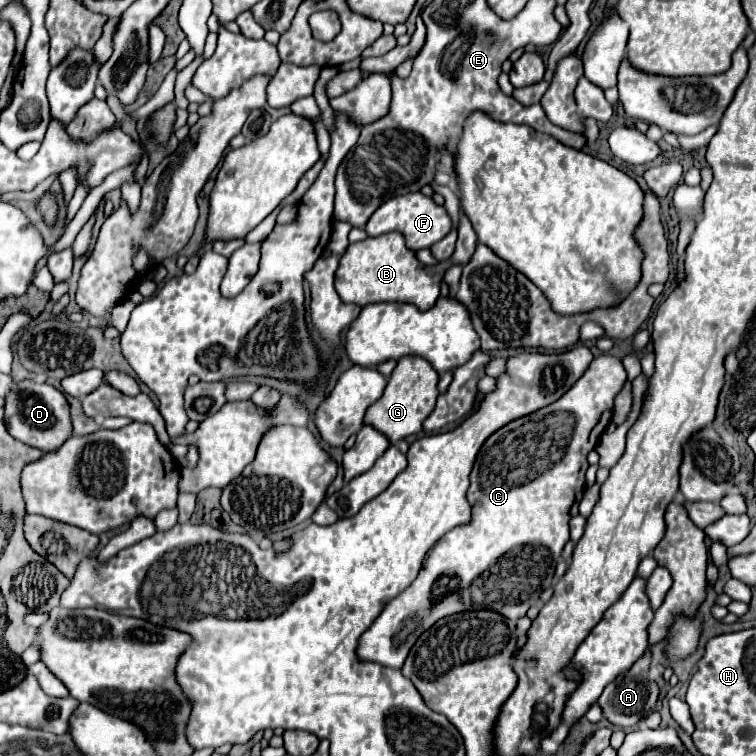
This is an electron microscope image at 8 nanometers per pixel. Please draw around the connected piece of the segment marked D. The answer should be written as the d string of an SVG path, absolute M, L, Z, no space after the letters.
M30 379L16 381L4 397L4 421L6 429L12 437L30 447L40 451L54 451L58 449L70 435L72 435L72 421L70 421L70 405L66 397L46 383L36 383Z

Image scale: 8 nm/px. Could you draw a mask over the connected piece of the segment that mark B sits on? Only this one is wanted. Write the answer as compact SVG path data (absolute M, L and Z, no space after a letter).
M464 215L460 219L458 227L458 243L452 259L446 261L446 265L434 265L426 267L416 261L414 251L410 251L404 245L404 237L396 231L384 233L380 237L366 237L364 241L350 243L340 257L340 265L336 269L334 287L344 303L356 303L356 305L368 305L368 303L380 303L380 301L398 301L398 303L412 303L420 311L428 311L436 299L440 297L440 283L444 277L444 271L448 271L452 265L466 265L470 257L476 251L476 233L472 224Z

